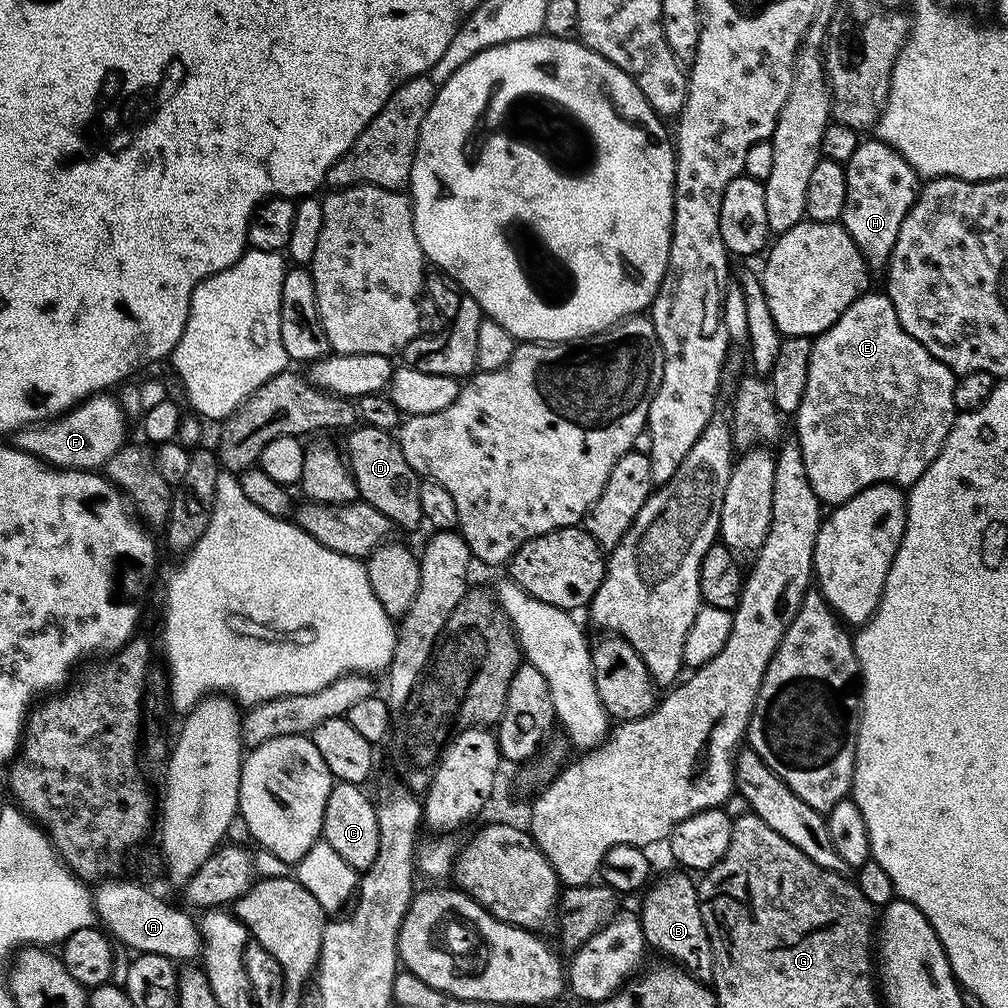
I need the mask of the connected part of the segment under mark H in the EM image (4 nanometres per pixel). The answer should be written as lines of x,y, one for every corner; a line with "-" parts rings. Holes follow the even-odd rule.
861,139
858,150
854,150
851,162
844,165
846,206
842,210
839,223
843,224
850,238
854,238
854,244
858,246
862,258
868,263
869,273
876,274
876,272
883,273
888,267
888,259
894,250
894,242
898,242
898,230
902,230
902,218
906,218
906,214
914,206
916,196
922,187
922,180
912,169
910,162
906,162
906,158
898,154
896,148
883,148
879,139
871,139
-
855,164
857,170
864,176
870,175
875,168
880,168
883,164
892,168
888,176
896,189
888,188
885,192
880,192
876,184
870,185
869,188
856,188

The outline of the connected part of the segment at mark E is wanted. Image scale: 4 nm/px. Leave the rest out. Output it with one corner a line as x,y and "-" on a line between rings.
865,291
834,326
812,340
806,390
794,413
794,439
806,464
806,478
824,506
844,504
875,484
911,486
918,482
930,462
938,458
958,415
954,402
957,377
922,342
902,330
888,295
872,291

